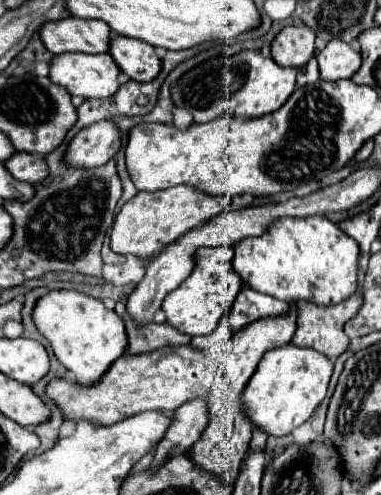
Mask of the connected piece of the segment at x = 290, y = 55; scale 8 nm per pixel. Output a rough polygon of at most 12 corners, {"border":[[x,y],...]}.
{"border":[[283,28],[271,58],[285,68],[303,68],[315,56],[315,32]]}

